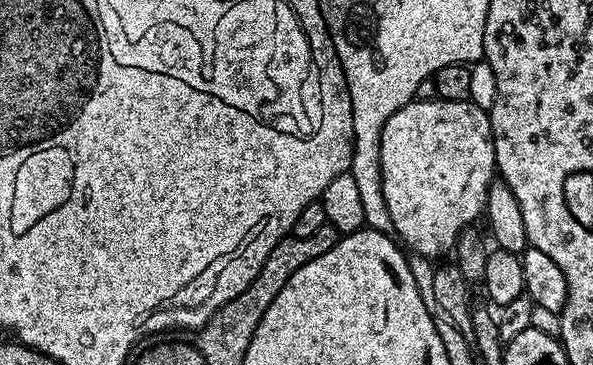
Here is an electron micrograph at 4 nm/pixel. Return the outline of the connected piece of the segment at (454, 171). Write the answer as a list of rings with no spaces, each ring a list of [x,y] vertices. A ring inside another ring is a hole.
[[[414,99],[407,106],[395,110],[395,114],[391,114],[391,118],[387,118],[387,126],[383,126],[383,138],[379,146],[379,162],[381,163],[381,173],[383,174],[384,201],[387,202],[387,212],[391,214],[393,232],[410,253],[426,258],[438,258],[437,256],[443,255],[444,252],[452,253],[457,247],[457,239],[461,231],[477,222],[473,220],[478,219],[480,221],[482,219],[485,203],[487,202],[487,190],[490,184],[493,183],[497,172],[497,159],[495,158],[493,131],[491,130],[488,111],[484,107],[481,109],[479,105],[473,103],[472,99],[460,100],[459,102],[438,99]]]

